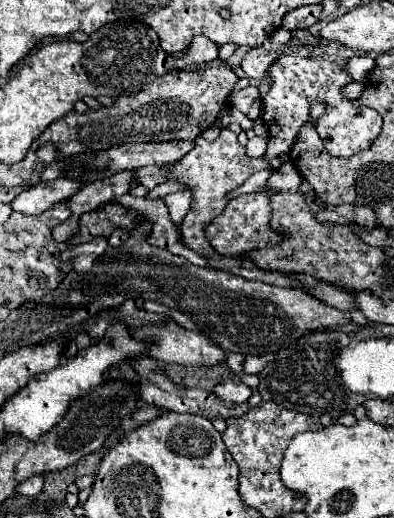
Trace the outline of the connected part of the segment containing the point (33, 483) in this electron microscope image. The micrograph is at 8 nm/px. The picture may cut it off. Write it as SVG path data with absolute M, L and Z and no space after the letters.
M33 476L28 480L20 483L18 488L16 488L16 492L20 495L28 496L28 497L35 497L43 489L44 480L42 476Z

